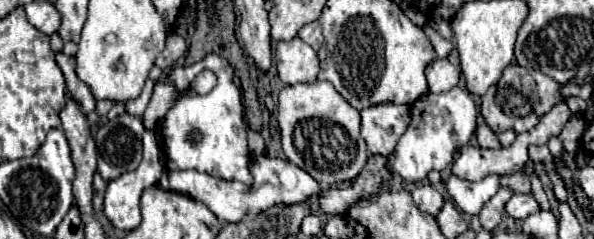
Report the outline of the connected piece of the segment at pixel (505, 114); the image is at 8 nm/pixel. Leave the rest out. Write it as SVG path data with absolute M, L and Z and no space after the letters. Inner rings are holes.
M508 65L504 69L500 81L496 83L496 93L492 87L482 97L480 111L482 111L486 123L490 125L490 129L494 133L500 133L506 129L514 129L516 133L524 133L524 131L530 131L532 127L536 127L540 117L546 115L554 105L564 101L560 89L562 89L560 83L556 83L554 79L550 79L548 75L544 75L536 69L526 69L520 65Z

